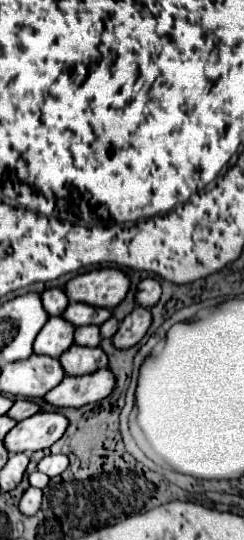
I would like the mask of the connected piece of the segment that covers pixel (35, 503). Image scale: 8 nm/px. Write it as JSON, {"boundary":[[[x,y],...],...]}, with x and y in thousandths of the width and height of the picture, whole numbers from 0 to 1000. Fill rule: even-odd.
{"boundary":[[[119,904],[102,915],[94,915],[94,922],[86,922],[86,930],[78,930],[78,944],[94,948],[94,952],[143,952],[152,944],[160,944],[160,937],[168,937],[168,919],[176,919],[176,911],[160,907],[160,904]]]}

